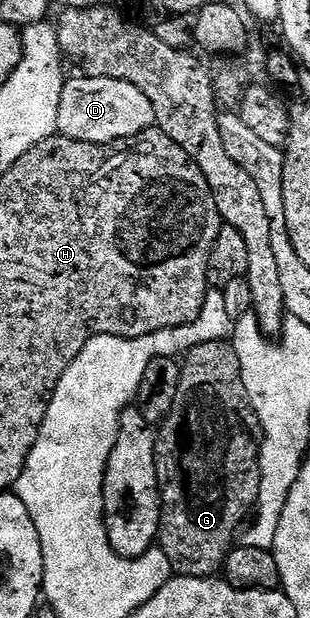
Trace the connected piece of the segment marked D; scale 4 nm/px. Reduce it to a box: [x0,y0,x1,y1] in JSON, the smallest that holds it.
[57,77,155,144]

